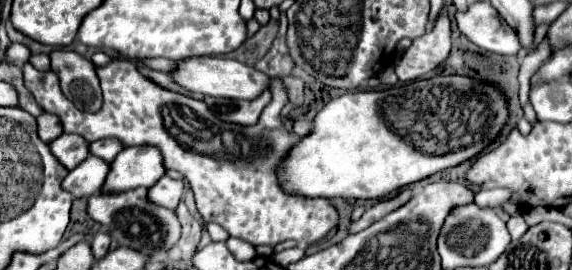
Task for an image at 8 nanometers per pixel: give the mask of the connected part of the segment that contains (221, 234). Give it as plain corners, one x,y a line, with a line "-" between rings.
207,223
205,229
209,231
209,235
211,235
213,241
227,241
229,239
229,233
221,225
217,225
217,223

